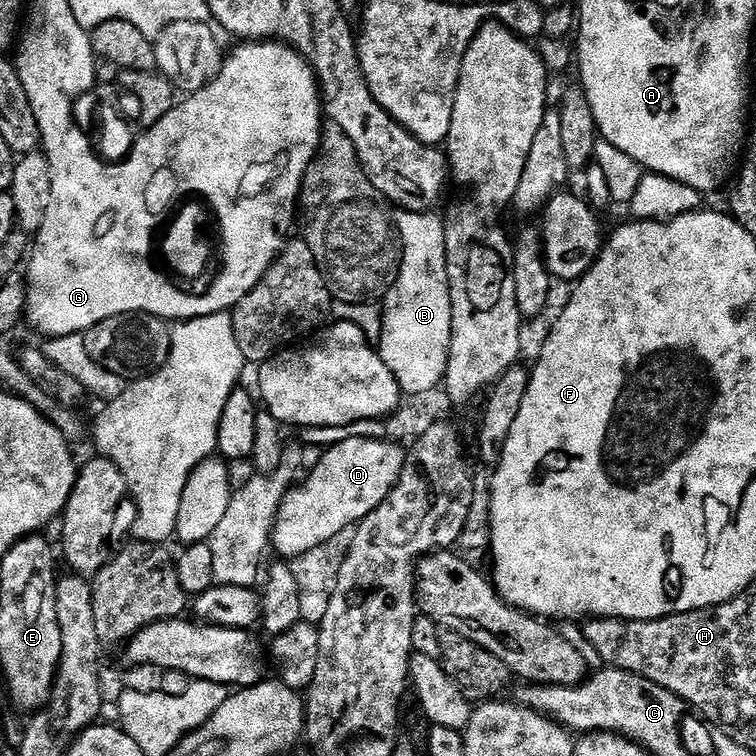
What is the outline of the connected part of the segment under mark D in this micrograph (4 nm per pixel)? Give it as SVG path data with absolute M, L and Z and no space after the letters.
M356 437L338 442L323 453L305 484L289 488L272 528L270 544L277 557L297 558L315 551L346 526L359 524L384 501L398 482L406 455L399 443L389 440Z

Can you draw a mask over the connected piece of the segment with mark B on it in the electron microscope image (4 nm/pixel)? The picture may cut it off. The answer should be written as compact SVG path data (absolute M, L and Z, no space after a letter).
M397 211L394 223L400 234L400 243L404 257L400 259L400 273L394 286L388 290L382 301L384 307L384 325L380 328L380 357L390 366L405 397L426 390L441 387L448 365L450 338L452 337L452 307L450 306L450 286L448 285L448 267L446 266L446 242L444 241L444 220L436 217L435 211L406 212Z

